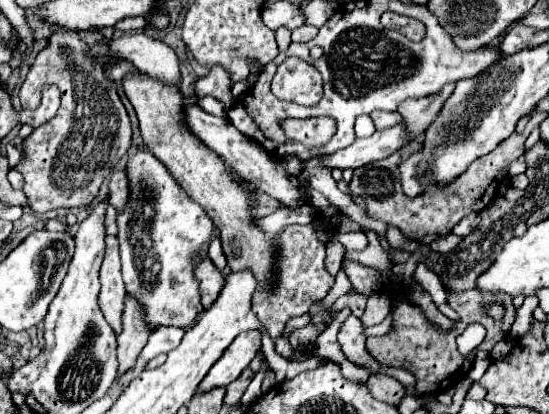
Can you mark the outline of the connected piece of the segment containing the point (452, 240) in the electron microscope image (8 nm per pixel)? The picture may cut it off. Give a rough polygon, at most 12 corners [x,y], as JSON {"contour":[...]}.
{"contour":[[450,233],[430,245],[438,253],[456,249],[462,237]]}

